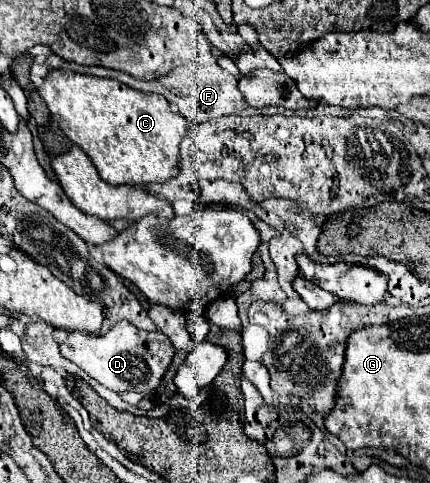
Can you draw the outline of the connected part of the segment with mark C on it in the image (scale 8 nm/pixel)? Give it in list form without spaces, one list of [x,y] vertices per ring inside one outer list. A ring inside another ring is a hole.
[[[52,69],[38,93],[66,137],[90,157],[106,183],[148,185],[178,175],[178,145],[190,129],[190,121],[172,113],[162,95],[140,93],[114,79],[80,75],[70,69]]]

